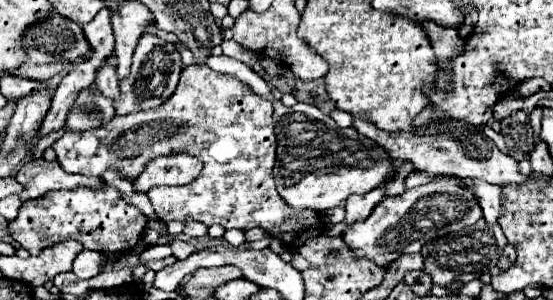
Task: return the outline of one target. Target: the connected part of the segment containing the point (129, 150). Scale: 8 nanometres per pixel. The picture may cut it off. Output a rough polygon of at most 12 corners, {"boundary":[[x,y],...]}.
{"boundary":[[208,65],[176,95],[52,145],[66,173],[130,181],[190,153],[194,183],[148,193],[162,221],[322,233],[274,187],[272,101]]}

